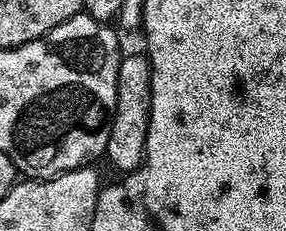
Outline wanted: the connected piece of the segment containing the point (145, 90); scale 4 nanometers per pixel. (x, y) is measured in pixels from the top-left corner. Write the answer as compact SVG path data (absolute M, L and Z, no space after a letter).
M123 54L118 61L116 77L116 109L110 122L105 162L110 162L118 173L135 171L146 158L146 138L150 120L150 98L152 97L152 69L145 54Z

